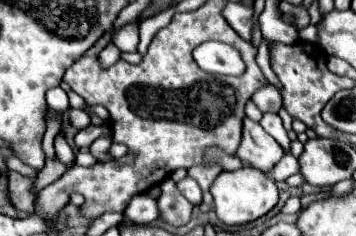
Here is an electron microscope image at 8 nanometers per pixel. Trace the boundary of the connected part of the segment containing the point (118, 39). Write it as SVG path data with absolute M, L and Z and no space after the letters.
M128 23L124 25L122 29L118 29L112 37L114 45L120 49L120 51L128 51L128 53L134 53L136 47L138 47L138 25L136 23Z

